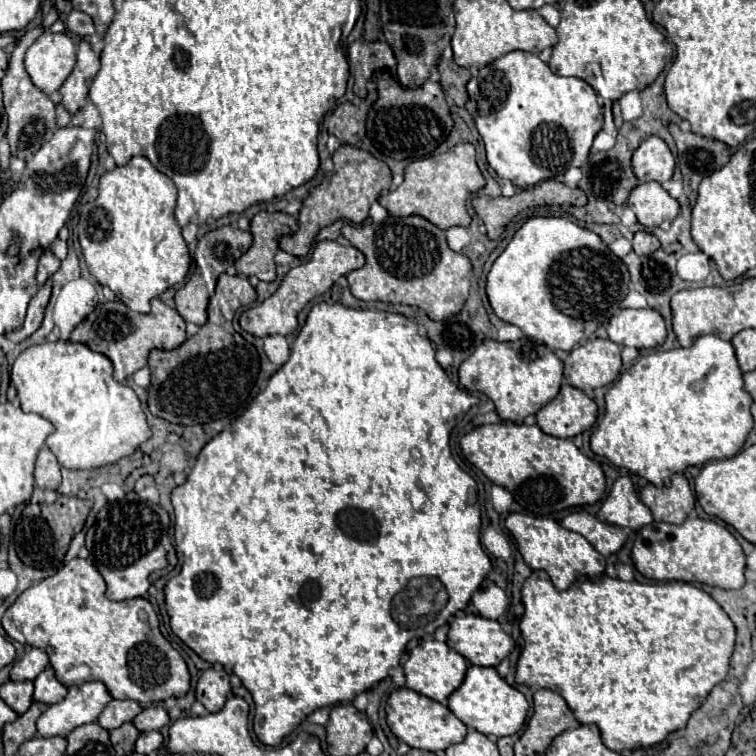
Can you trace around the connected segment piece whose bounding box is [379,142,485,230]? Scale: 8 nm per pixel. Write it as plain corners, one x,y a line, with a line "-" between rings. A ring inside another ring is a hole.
459,142
449,152
439,156
427,156
413,160
405,168
405,180
399,188
379,196
379,204
393,216
423,216
431,220
437,228
469,226
471,218
467,214
467,198
485,186
485,178
475,162
473,144

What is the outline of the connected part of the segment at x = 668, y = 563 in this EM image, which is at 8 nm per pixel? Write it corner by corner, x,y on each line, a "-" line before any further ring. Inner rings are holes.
687,518
683,524
653,522
637,532
631,558
635,568
655,582
699,582
707,586
719,586
725,590
741,588
745,584
745,554
735,536
713,520

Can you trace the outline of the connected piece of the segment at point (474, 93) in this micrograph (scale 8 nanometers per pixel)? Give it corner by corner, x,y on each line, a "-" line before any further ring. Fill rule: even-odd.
523,50
509,52
499,60
479,70
479,76
467,84
469,104
475,126
485,142
487,162
499,178
511,180
517,188
531,188
543,180
561,176
567,168
583,166
587,162
595,134
603,126
603,112
597,102
595,90
581,78
563,78
549,70
539,56

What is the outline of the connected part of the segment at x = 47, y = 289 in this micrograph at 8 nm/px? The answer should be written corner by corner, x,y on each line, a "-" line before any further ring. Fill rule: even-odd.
51,278
39,288
37,296
29,302
29,310
27,310
27,318
23,322
23,326
11,334
7,334
9,340
13,342
21,342
25,338
29,338
43,322
43,312
45,312
45,306
49,302
49,296
51,296

